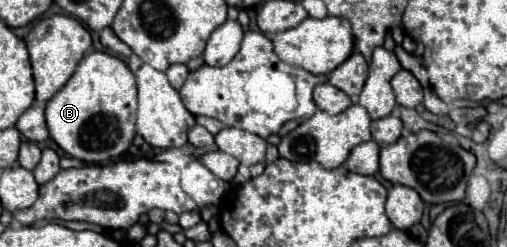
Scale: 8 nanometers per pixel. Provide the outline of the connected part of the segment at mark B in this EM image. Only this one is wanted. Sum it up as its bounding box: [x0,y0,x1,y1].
[45,51,135,163]

